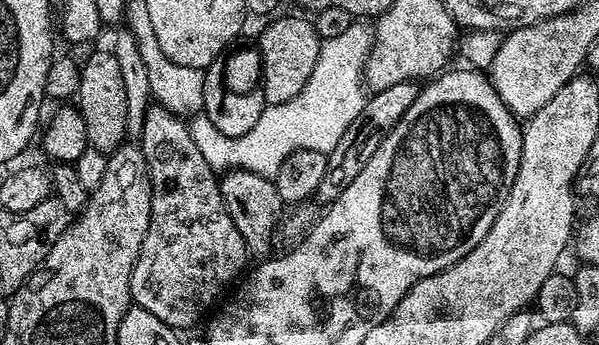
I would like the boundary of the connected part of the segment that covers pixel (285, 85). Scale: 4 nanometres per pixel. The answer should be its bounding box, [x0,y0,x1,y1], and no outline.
[258,16,322,104]

